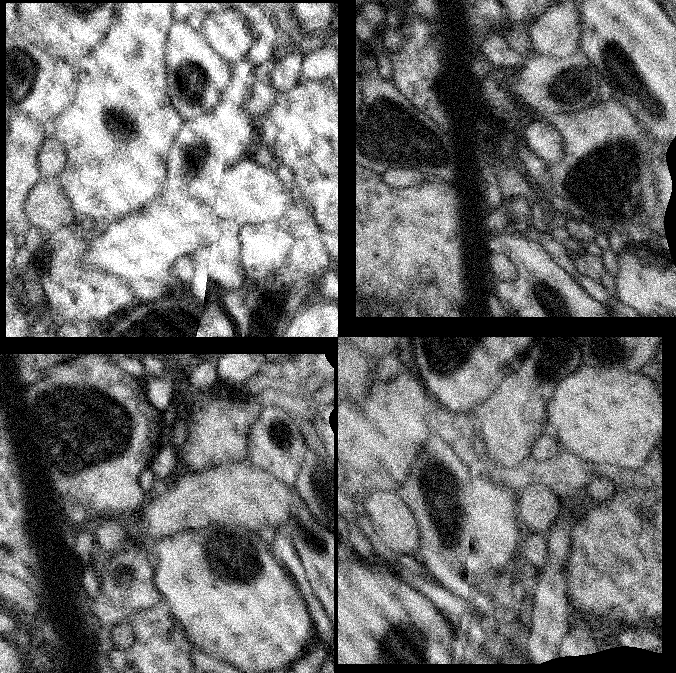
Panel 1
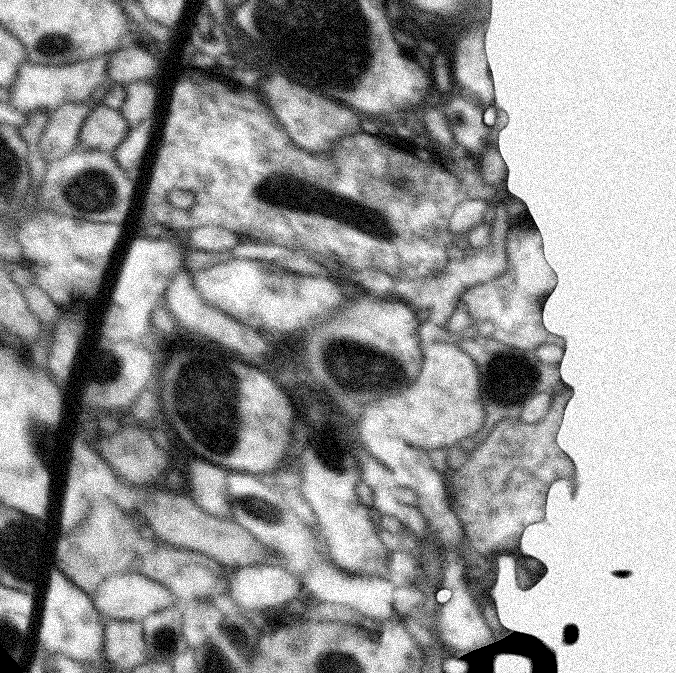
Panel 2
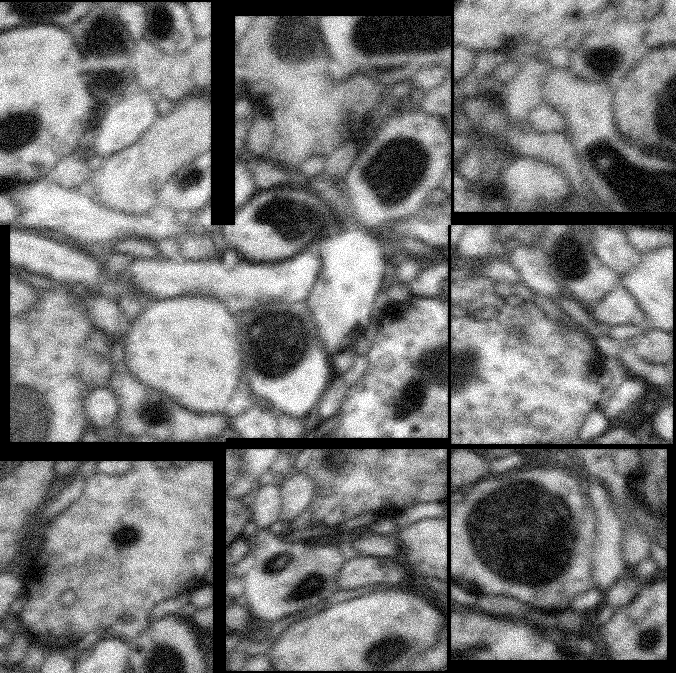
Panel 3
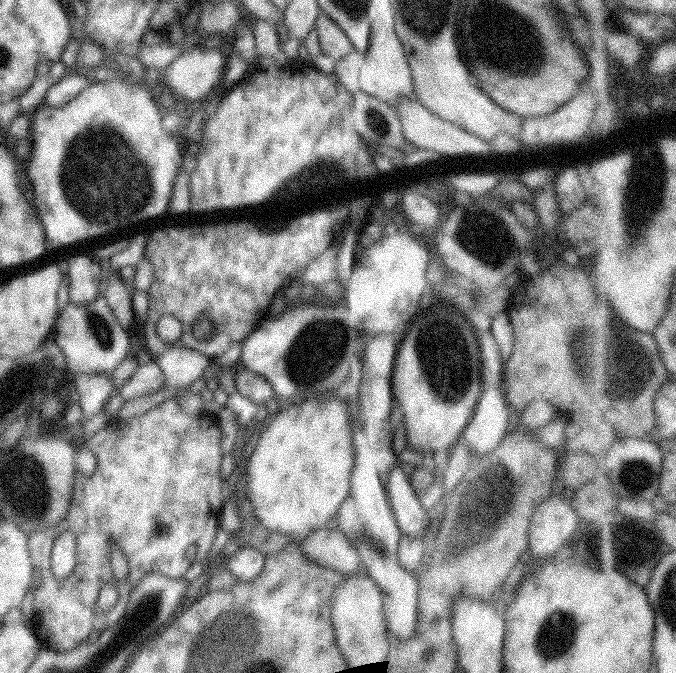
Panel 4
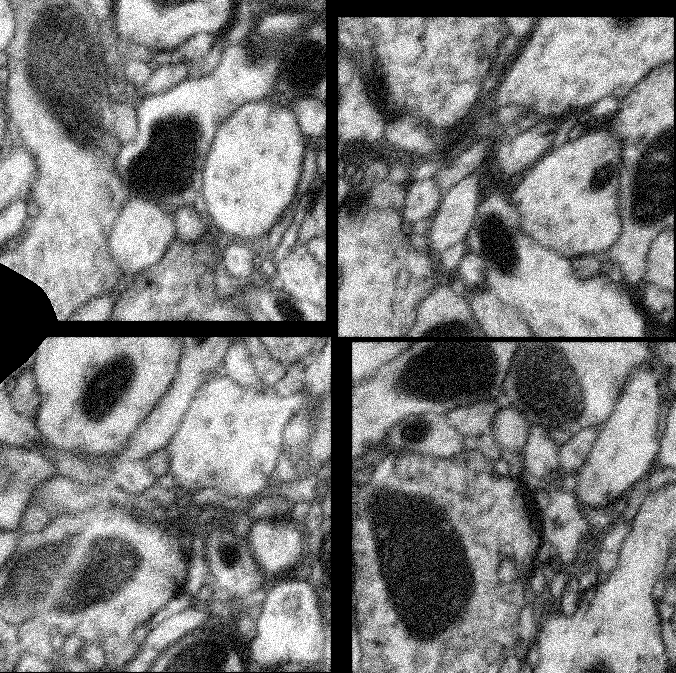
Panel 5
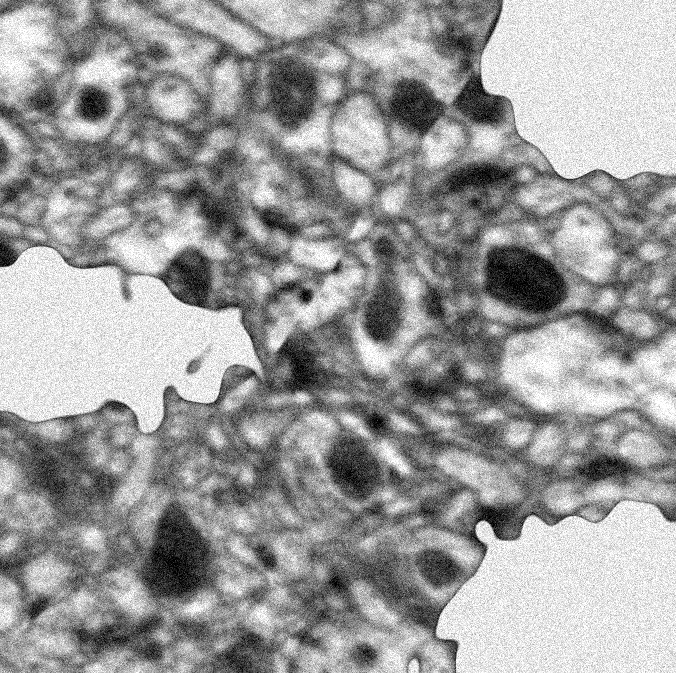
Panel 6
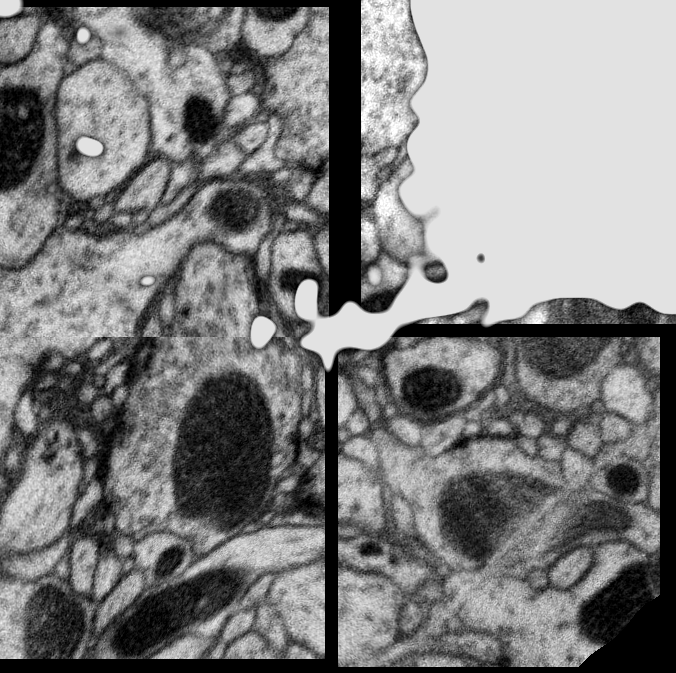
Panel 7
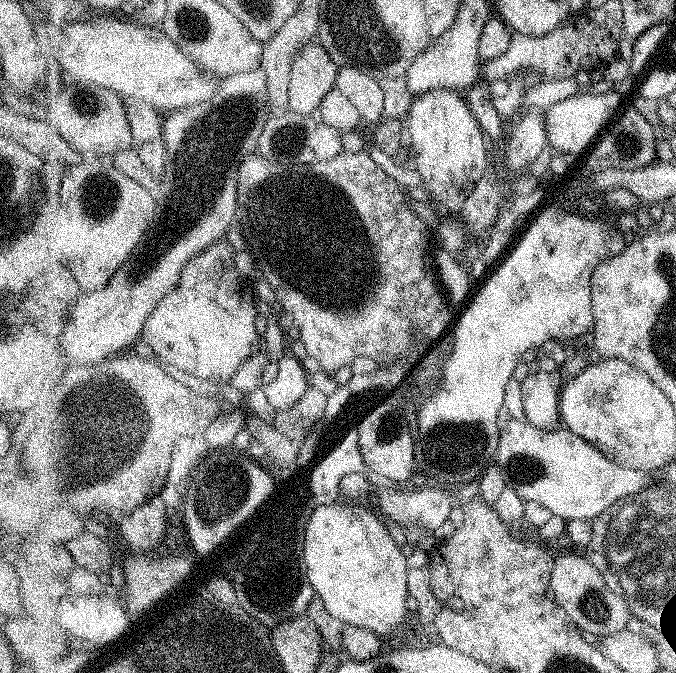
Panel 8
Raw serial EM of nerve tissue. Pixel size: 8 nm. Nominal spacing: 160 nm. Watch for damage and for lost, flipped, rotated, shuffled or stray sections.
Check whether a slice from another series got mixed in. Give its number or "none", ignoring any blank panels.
6

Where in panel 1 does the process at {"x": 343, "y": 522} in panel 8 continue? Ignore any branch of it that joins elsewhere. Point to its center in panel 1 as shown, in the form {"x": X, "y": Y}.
{"x": 609, "y": 413}

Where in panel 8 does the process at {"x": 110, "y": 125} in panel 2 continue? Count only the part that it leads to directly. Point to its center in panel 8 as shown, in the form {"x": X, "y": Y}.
{"x": 315, "y": 74}

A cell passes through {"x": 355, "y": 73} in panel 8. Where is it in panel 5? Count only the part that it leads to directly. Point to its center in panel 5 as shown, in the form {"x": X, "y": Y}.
{"x": 542, "y": 457}

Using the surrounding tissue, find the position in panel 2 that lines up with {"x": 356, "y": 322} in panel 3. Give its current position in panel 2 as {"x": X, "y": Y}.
{"x": 266, "y": 276}

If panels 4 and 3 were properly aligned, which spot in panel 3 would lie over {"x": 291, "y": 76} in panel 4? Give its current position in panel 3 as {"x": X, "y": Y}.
{"x": 594, "y": 359}

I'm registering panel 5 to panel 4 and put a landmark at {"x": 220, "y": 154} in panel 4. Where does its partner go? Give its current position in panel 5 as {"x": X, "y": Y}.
{"x": 521, "y": 580}

